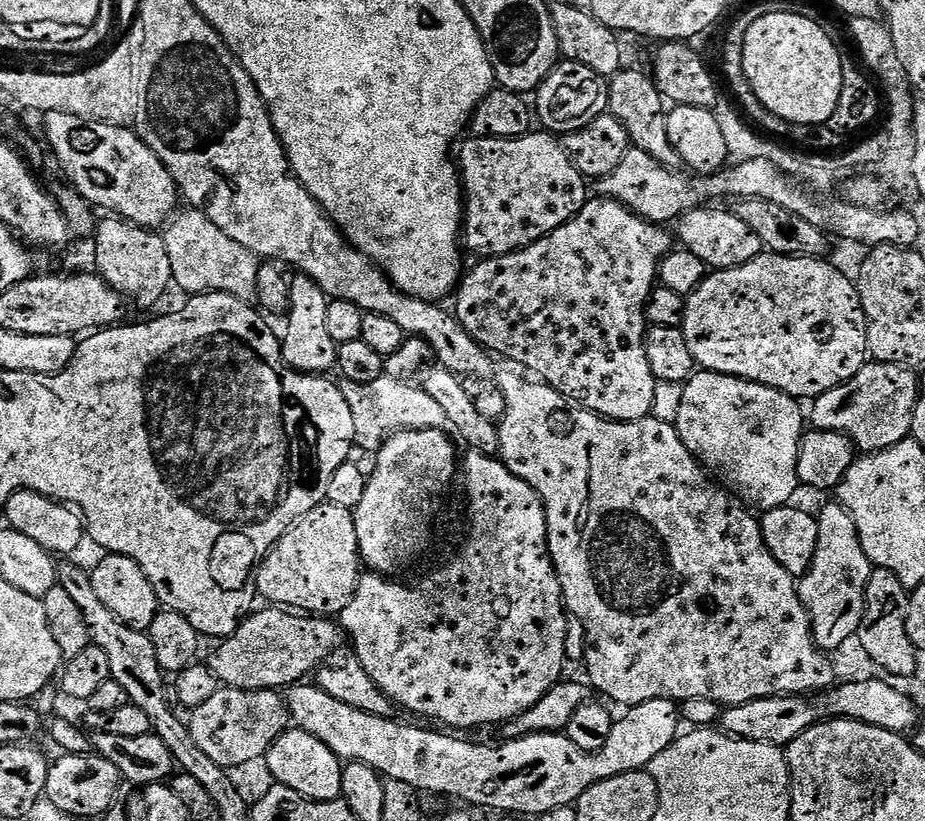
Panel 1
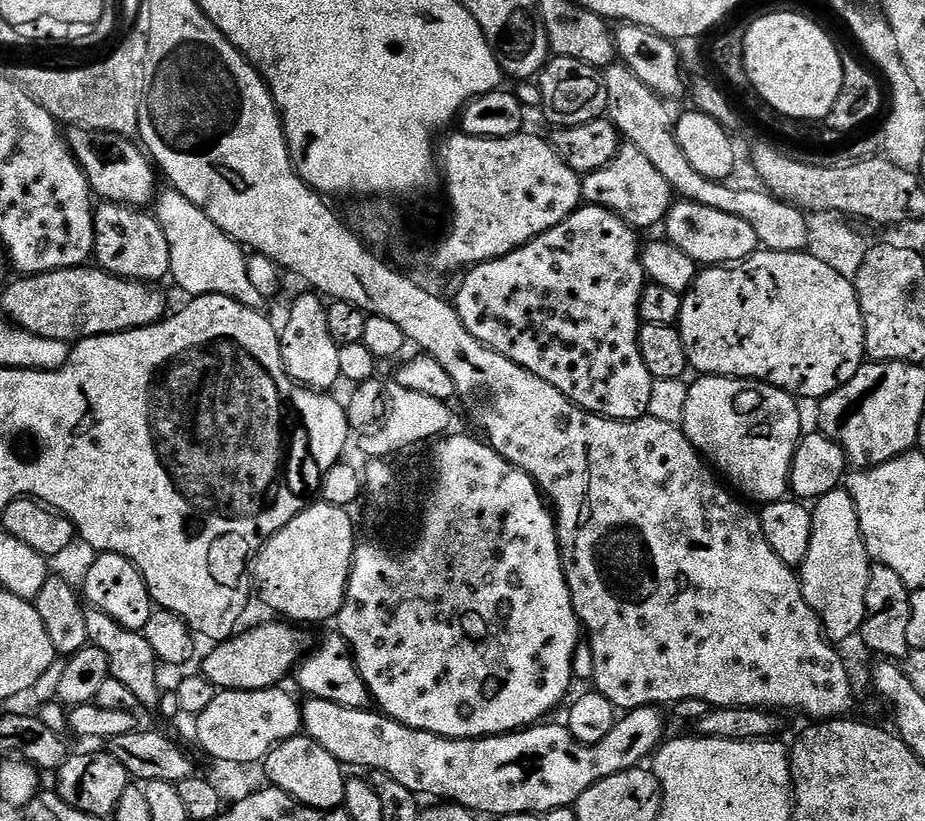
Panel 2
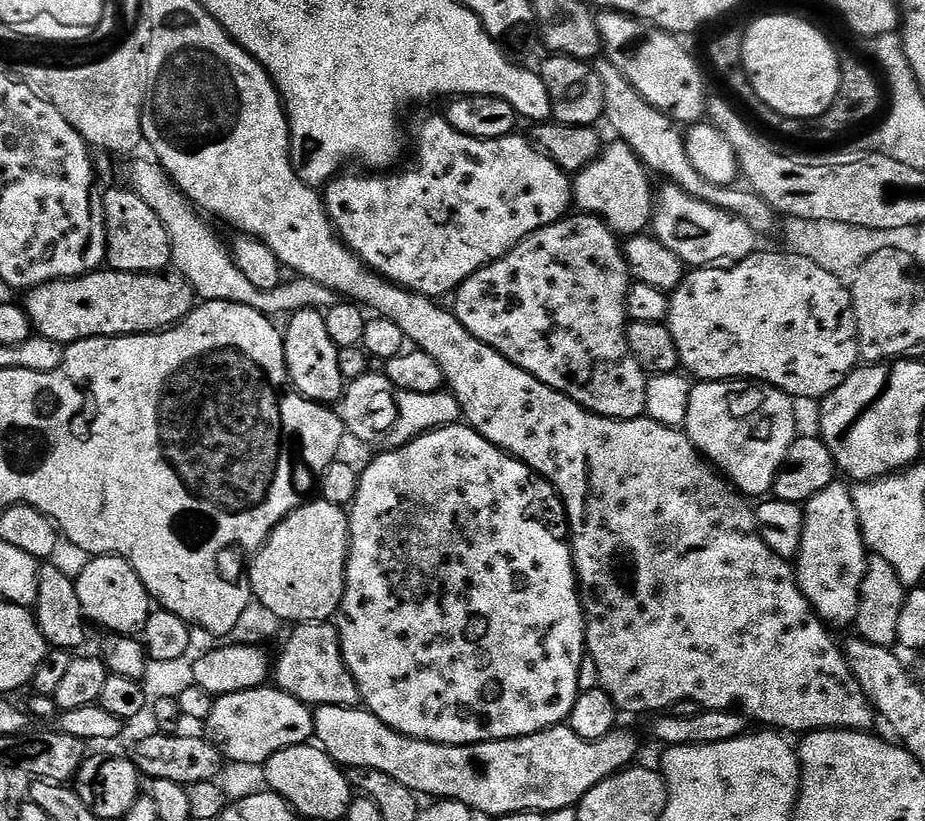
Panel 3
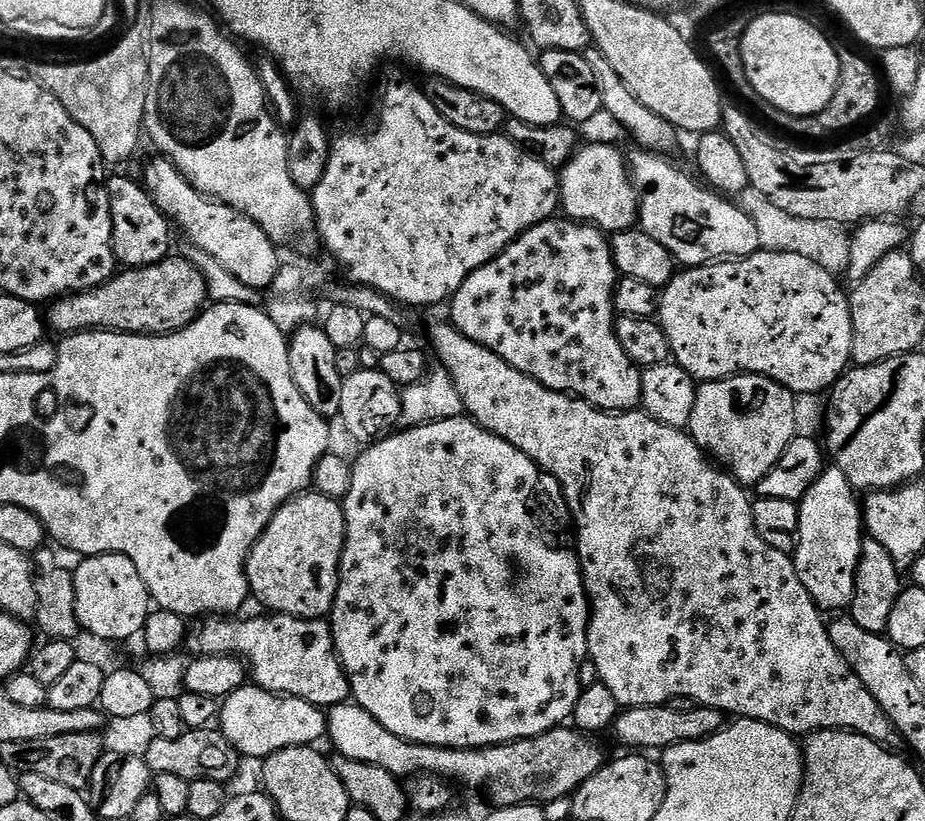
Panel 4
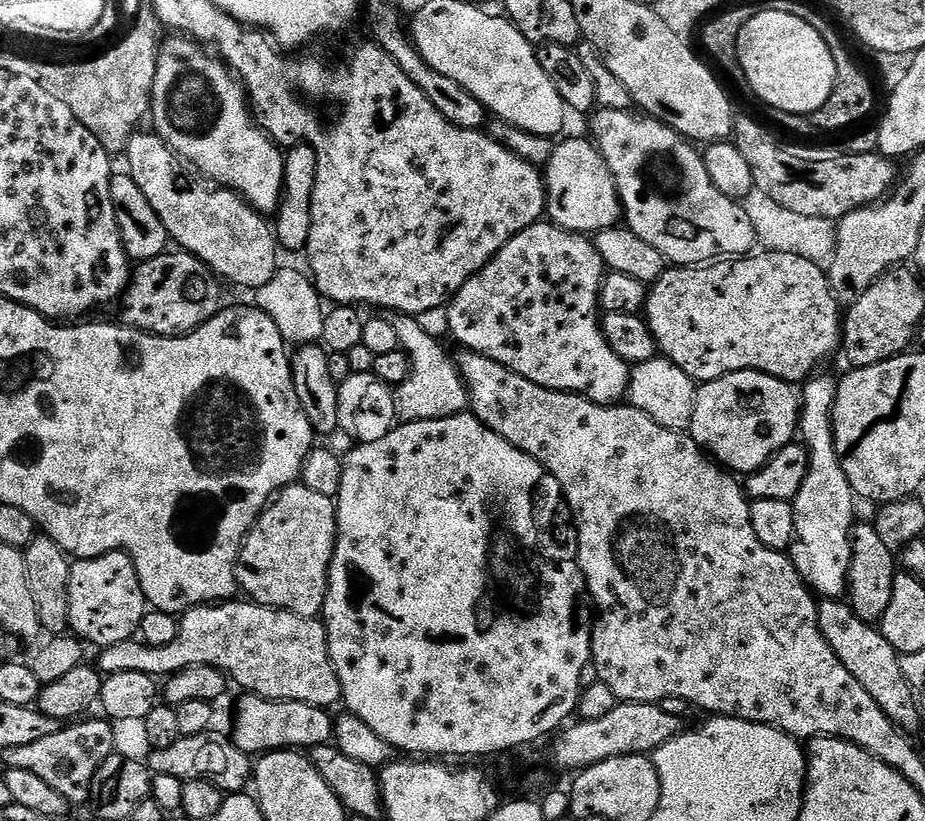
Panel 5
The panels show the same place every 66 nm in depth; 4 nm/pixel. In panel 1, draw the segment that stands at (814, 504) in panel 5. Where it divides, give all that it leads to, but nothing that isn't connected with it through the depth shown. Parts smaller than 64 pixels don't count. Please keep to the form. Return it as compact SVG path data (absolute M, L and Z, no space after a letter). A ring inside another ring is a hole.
M839 502L831 503L818 512L820 525L814 562L806 575L798 580L800 601L806 606L812 623L812 637L816 639L816 645L829 654L843 649L847 640L859 633L866 606L866 586L874 571L866 558L866 550L862 550L854 518L850 518Z

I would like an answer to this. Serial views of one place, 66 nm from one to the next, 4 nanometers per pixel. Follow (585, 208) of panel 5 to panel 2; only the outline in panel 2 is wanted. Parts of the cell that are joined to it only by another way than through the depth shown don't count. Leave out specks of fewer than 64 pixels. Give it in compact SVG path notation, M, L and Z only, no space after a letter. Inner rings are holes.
M621 143L618 154L610 166L602 166L602 170L594 170L583 177L584 200L599 208L610 210L620 216L634 229L652 228L655 224L665 223L668 211L674 203L674 193L670 182L658 174L658 170L646 159L646 154L638 150L638 146Z

